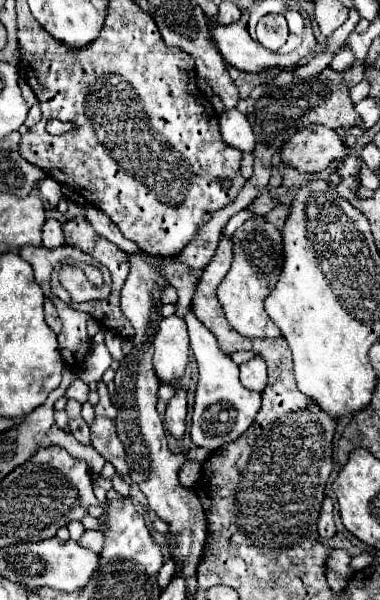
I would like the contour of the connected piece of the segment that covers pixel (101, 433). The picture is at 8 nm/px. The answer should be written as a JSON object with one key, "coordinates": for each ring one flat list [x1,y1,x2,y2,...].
{"coordinates":[[97,416,91,424,91,444,97,448,97,452,113,462,117,474,127,476,127,462,125,462,125,450,123,444,117,438,115,432,115,420,107,417]]}

